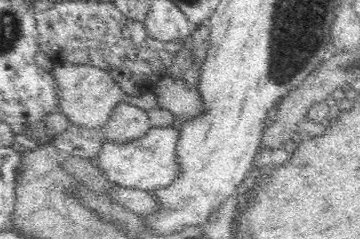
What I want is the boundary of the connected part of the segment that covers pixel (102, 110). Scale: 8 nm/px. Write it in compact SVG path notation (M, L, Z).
M61 64L53 66L51 74L55 77L55 82L59 87L57 93L59 93L61 112L67 116L70 123L76 126L99 130L111 119L113 108L123 102L139 106L147 112L159 106L157 95L154 92L137 96L125 94L119 87L119 83L112 77L112 74L99 67L87 64Z

